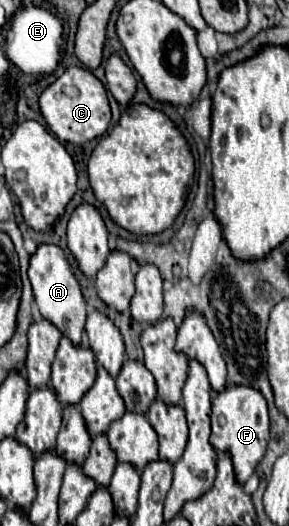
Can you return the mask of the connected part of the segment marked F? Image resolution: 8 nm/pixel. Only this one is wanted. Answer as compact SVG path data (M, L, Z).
M227 385L223 391L213 393L211 409L211 445L217 453L231 451L235 475L241 483L245 483L249 475L255 471L257 463L263 459L269 441L267 401L259 389L253 389L249 385Z

